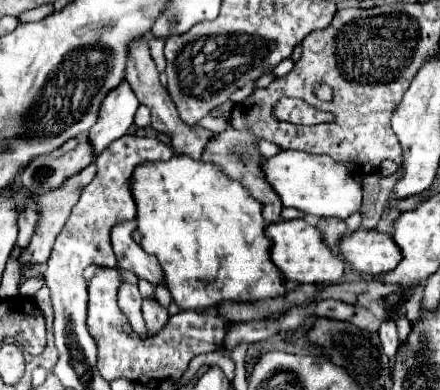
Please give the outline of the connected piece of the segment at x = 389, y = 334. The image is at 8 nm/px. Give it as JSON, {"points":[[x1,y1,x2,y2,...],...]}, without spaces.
{"points":[[385,320,379,326,379,338,381,338,381,348,383,352,393,358,397,348,399,348,399,334,397,334,397,326,393,324,393,320]]}

